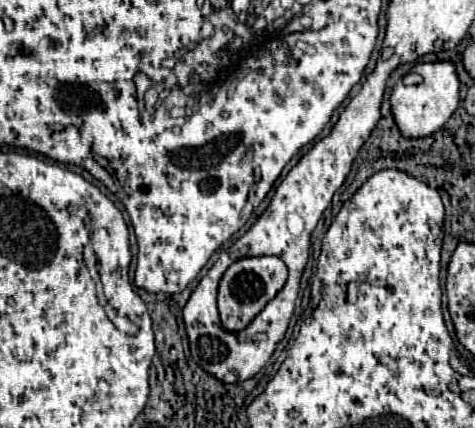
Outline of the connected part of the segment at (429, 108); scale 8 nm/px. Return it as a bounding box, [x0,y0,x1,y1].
[391,61,459,139]

